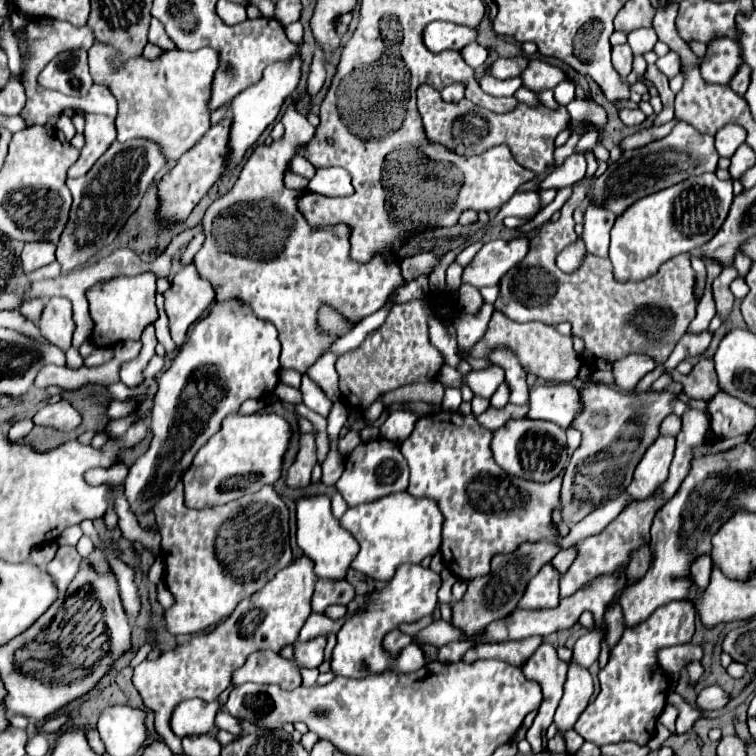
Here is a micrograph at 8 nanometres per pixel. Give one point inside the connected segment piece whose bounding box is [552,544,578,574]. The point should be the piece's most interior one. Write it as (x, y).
(562, 560)

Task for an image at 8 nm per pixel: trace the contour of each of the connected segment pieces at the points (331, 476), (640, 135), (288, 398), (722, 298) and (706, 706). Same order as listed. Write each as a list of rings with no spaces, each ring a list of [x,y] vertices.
[[[336,442],[332,444],[332,450],[328,454],[328,460],[322,464],[322,482],[332,486],[342,476],[344,470],[344,458],[336,452]]]
[[[672,120],[672,122],[668,122],[668,124],[664,124],[664,126],[658,126],[658,128],[656,128],[656,126],[652,126],[652,128],[642,128],[642,130],[638,130],[636,134],[624,138],[624,140],[620,142],[620,146],[622,146],[624,150],[634,150],[634,148],[640,148],[640,146],[646,146],[646,144],[650,144],[650,142],[654,142],[654,140],[660,140],[660,138],[668,136],[676,124],[678,124],[678,120]]]
[[[282,382],[277,384],[274,395],[285,404],[296,405],[302,403],[300,389],[292,388]]]
[[[724,268],[720,272],[720,276],[712,282],[712,296],[714,296],[714,302],[716,302],[716,314],[726,320],[732,312],[732,304],[734,304],[734,296],[730,292],[730,282],[738,276],[736,268]]]
[[[708,686],[698,694],[696,706],[702,710],[722,710],[730,702],[730,694],[720,686]]]

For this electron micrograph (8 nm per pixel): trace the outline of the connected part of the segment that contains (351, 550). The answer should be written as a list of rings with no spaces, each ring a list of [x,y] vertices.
[[[310,496],[310,498],[300,498],[296,504],[298,510],[298,532],[296,540],[302,552],[314,560],[314,574],[318,578],[326,580],[344,580],[346,572],[360,552],[358,542],[350,532],[346,532],[340,522],[332,516],[330,512],[330,498],[328,496]]]

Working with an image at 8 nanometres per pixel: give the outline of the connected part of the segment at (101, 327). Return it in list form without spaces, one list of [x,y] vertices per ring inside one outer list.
[[[136,274],[136,276],[116,276],[106,282],[98,282],[88,288],[90,316],[94,320],[92,342],[98,348],[112,348],[122,340],[140,340],[142,330],[156,322],[158,312],[154,304],[156,294],[156,276],[154,274]]]

